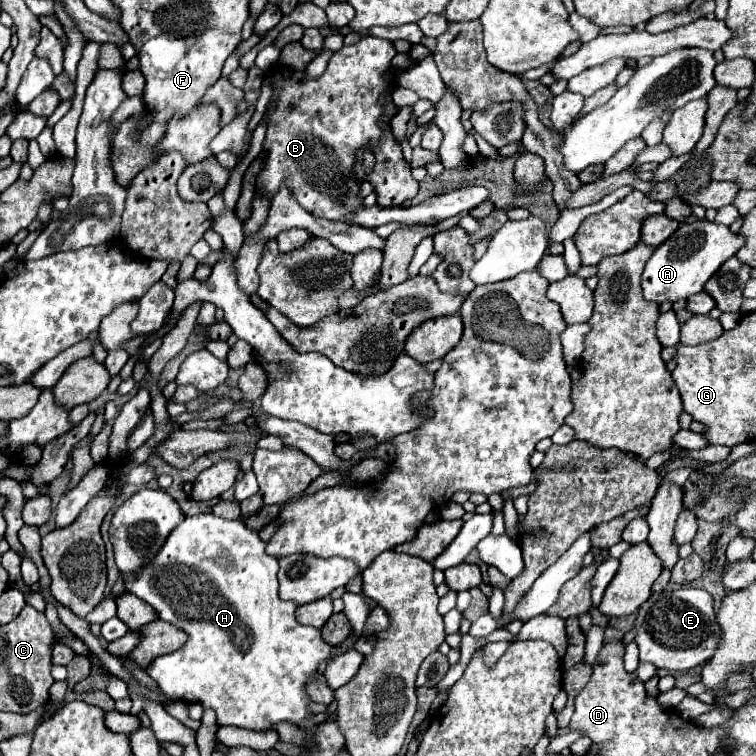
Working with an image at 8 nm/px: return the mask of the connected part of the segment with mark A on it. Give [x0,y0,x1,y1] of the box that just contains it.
[641,220,743,304]

